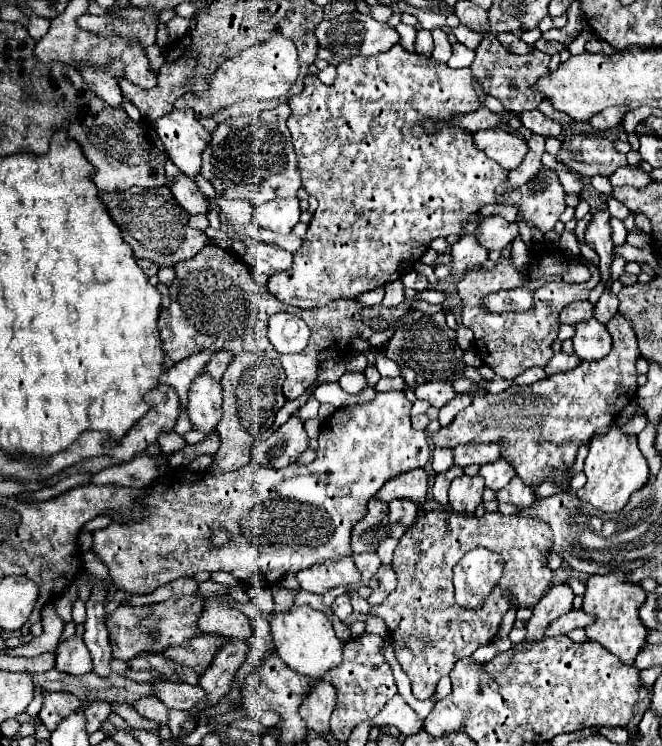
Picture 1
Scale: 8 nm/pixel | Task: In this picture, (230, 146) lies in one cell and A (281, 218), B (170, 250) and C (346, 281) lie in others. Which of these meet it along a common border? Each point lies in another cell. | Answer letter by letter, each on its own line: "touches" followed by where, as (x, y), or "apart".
A: touches (280, 197)
B: apart
C: touches (293, 145)

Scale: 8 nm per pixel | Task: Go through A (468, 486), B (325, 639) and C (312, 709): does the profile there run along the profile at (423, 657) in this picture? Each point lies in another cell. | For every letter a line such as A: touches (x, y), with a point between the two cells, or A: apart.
A: touches (459, 513)
B: apart
C: apart

